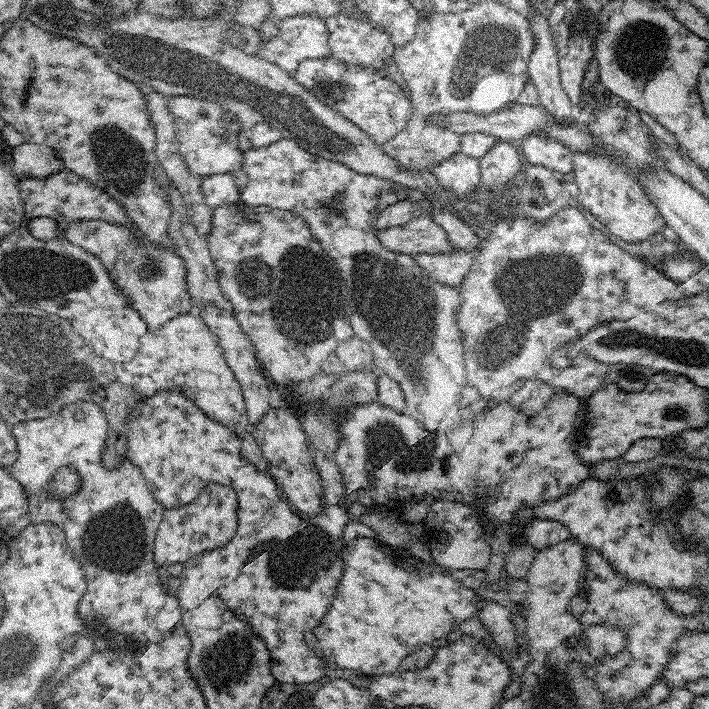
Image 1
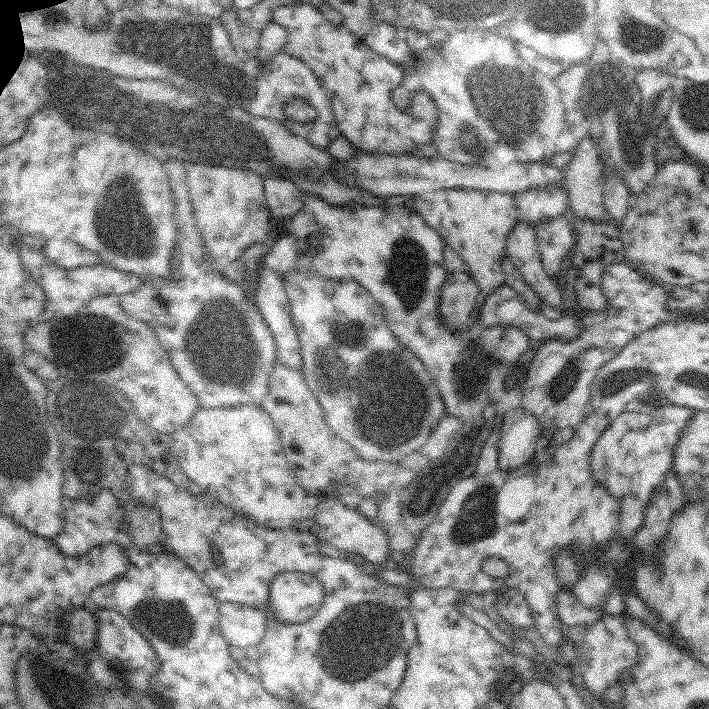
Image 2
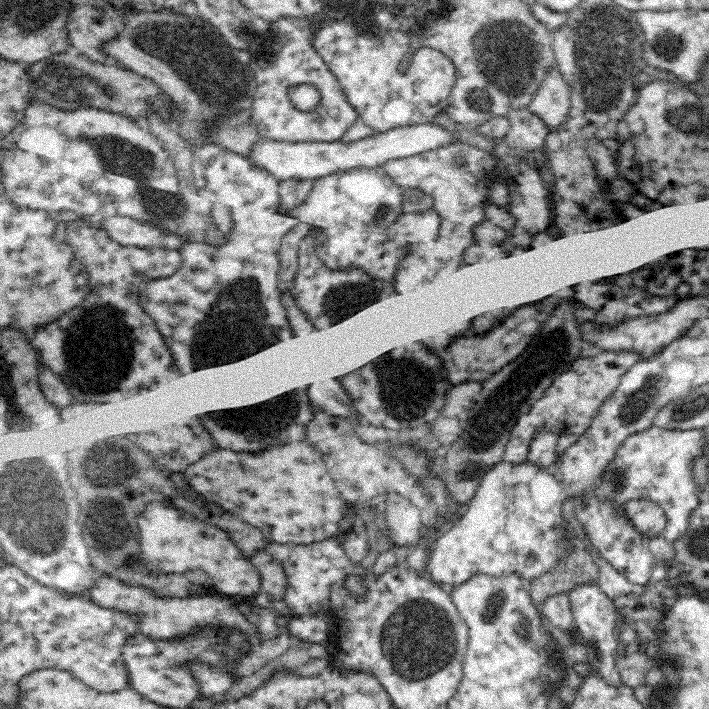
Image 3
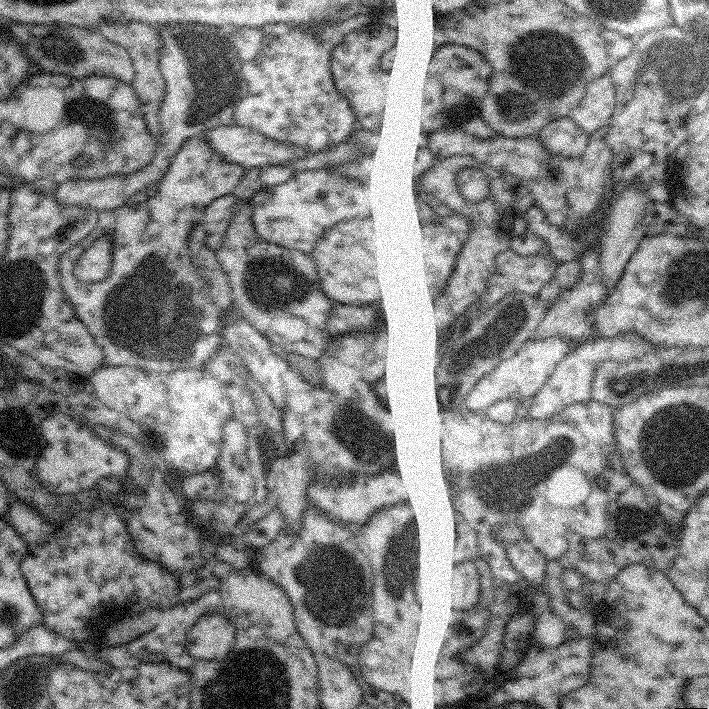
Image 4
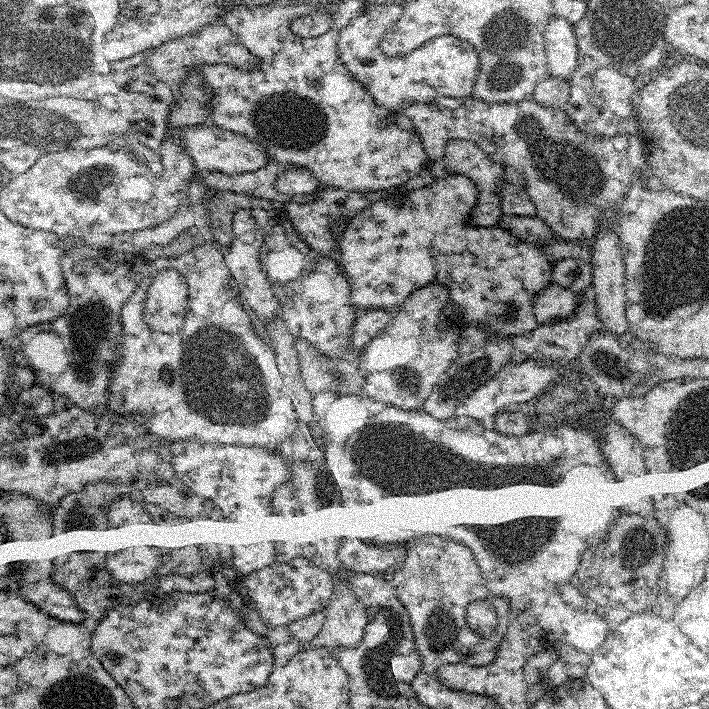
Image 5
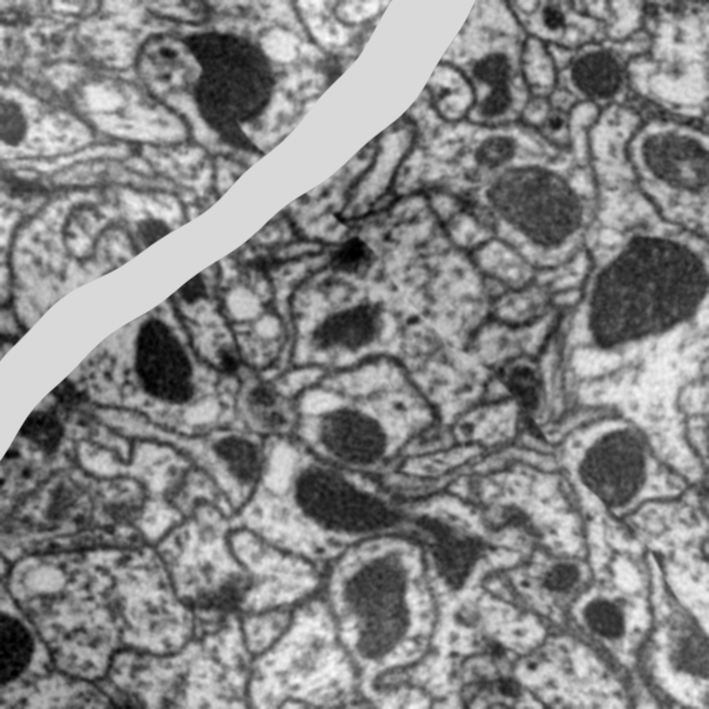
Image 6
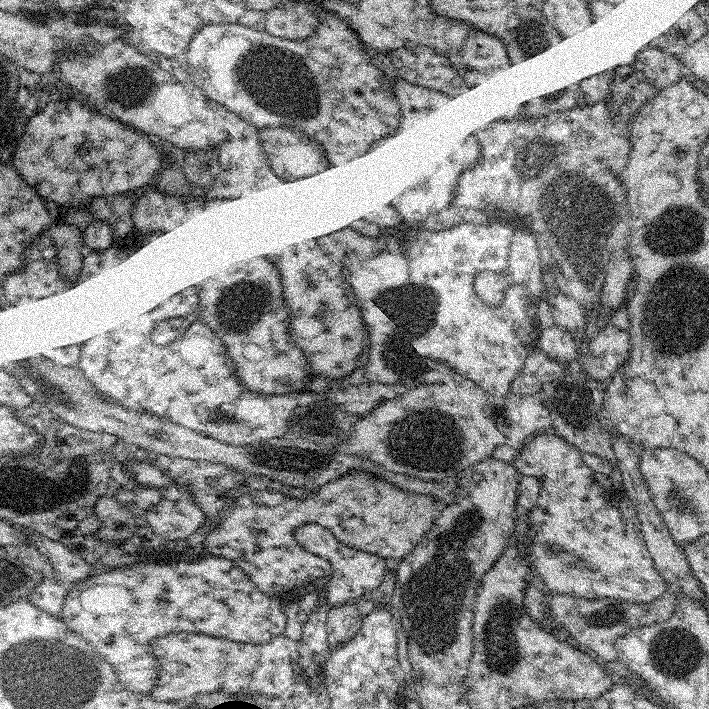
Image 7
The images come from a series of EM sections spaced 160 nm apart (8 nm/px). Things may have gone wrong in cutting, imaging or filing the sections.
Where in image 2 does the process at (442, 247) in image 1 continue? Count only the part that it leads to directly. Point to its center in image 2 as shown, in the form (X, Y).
(505, 306)

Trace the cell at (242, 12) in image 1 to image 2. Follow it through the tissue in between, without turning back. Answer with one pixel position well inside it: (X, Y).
(246, 41)

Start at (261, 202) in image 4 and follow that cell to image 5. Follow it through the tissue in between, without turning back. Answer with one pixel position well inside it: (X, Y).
(313, 218)

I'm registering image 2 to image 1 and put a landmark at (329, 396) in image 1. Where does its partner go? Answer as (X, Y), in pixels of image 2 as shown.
(416, 485)

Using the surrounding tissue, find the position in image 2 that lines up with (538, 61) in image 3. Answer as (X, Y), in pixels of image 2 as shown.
(544, 113)

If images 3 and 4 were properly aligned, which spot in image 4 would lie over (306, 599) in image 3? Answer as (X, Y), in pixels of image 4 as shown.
(195, 530)

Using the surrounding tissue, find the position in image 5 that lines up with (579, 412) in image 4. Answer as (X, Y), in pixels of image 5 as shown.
(597, 412)

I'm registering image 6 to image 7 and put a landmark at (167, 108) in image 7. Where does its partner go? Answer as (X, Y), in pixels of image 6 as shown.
(88, 96)

